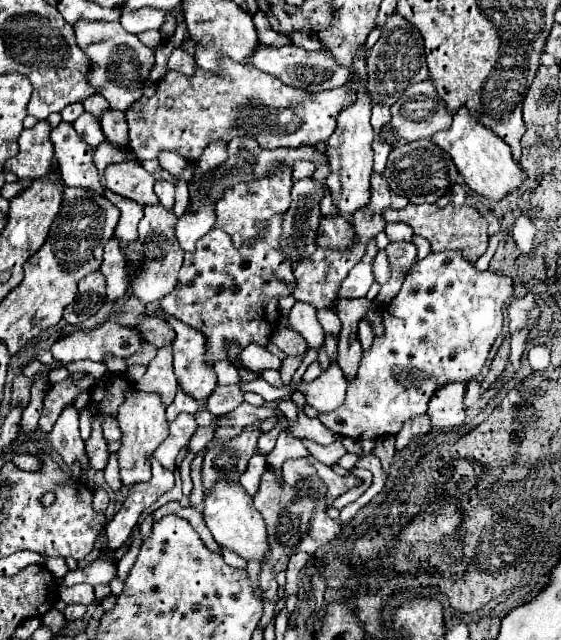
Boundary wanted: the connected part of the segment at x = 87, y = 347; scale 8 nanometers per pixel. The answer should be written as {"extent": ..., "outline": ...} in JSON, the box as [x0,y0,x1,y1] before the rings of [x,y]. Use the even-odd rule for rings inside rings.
{"extent":[52,321,144,363],"outline":[[[106,321],[102,325],[96,325],[86,331],[74,331],[58,341],[52,343],[52,355],[54,359],[62,363],[90,359],[104,363],[104,357],[110,353],[114,357],[128,359],[132,353],[136,353],[142,345],[144,337],[140,335],[140,329],[122,327],[114,321]]]}

